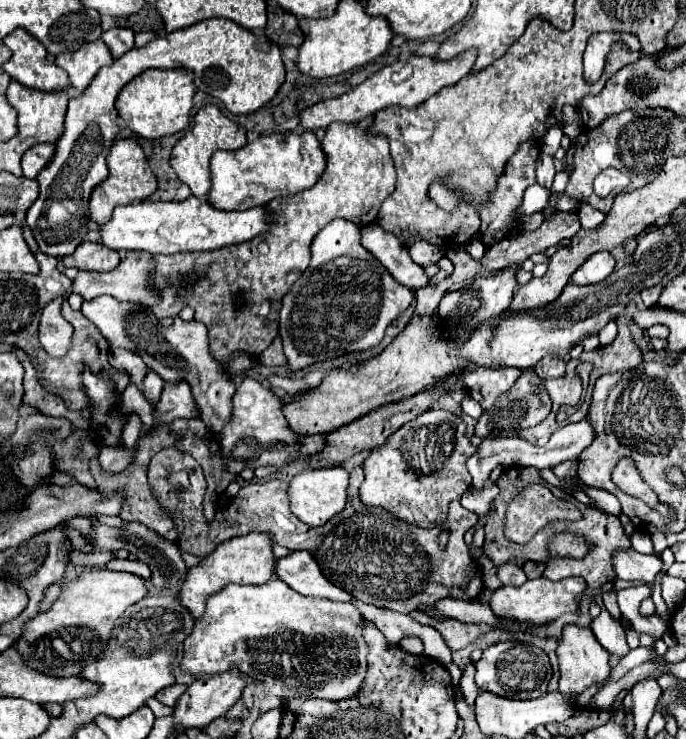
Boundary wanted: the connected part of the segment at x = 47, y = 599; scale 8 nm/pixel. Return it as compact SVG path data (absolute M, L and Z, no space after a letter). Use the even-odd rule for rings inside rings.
M54 583L54 585L46 587L44 597L42 597L42 603L40 603L40 609L42 609L42 611L46 611L46 609L48 609L48 605L52 605L52 601L56 601L58 591L60 591L60 585L58 585L58 583Z

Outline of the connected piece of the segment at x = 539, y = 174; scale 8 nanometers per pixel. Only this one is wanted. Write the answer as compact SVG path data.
M540 155L538 169L536 169L536 181L538 181L538 185L542 185L542 187L546 187L550 191L554 175L556 175L556 171L554 171L552 157L550 155Z

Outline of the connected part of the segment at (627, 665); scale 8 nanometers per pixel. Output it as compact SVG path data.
M638 647L638 649L632 649L628 655L624 655L624 657L618 661L618 665L612 667L608 679L606 679L602 685L606 685L608 681L618 681L618 679L624 677L632 667L636 667L636 665L640 665L640 663L652 661L652 651L654 651L654 647Z

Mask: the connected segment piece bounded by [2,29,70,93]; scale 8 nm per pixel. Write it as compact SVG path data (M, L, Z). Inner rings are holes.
M16 29L10 37L6 37L4 45L12 49L12 59L2 65L2 71L6 71L14 81L28 89L46 93L70 89L68 75L48 59L42 43L30 37L30 33Z

